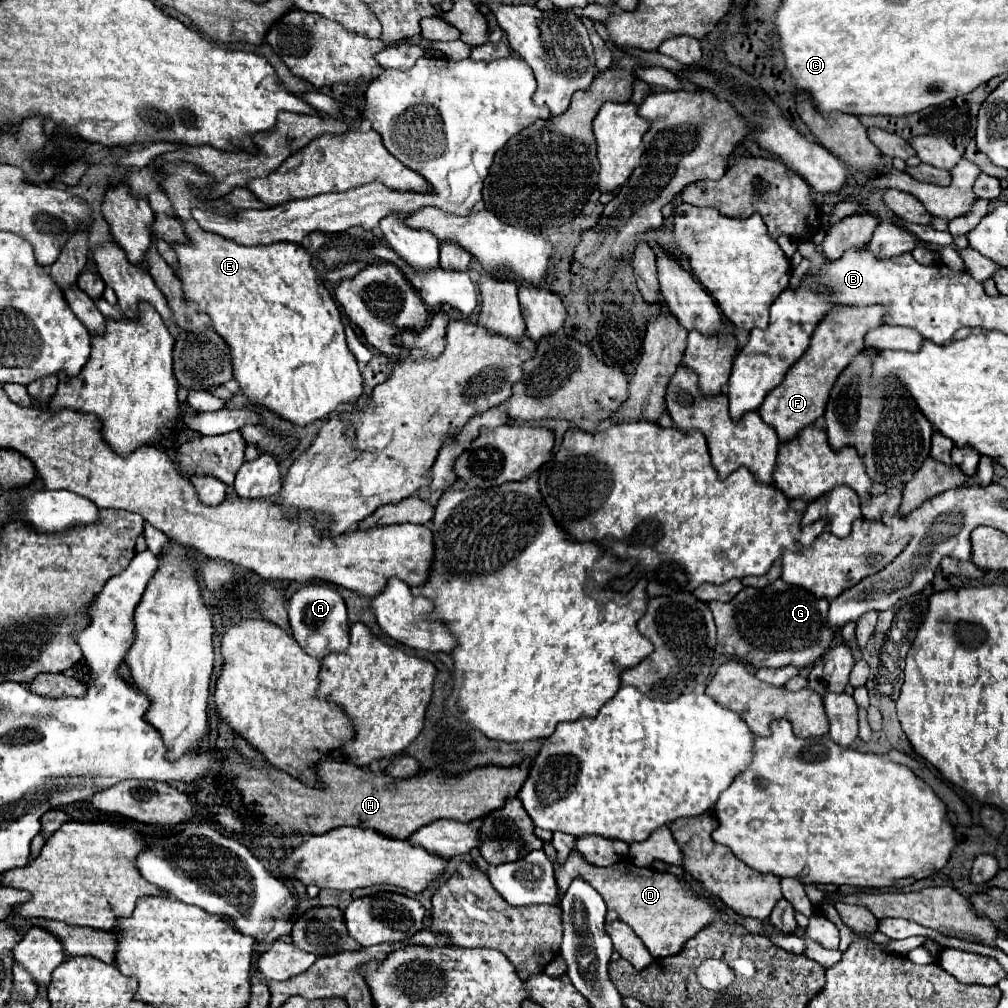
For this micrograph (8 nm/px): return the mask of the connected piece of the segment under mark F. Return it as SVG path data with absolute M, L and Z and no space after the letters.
M838 306L832 308L832 312L818 324L806 354L786 372L782 384L776 386L764 398L758 410L762 420L776 430L782 442L794 438L802 428L814 424L824 414L830 390L838 374L860 352L860 348L864 350L866 332L882 326L882 314L884 314L882 306L862 306L862 308Z

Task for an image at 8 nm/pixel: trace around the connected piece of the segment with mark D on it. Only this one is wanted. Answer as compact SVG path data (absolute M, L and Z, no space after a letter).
M550 842L544 844L544 850L552 858L558 888L562 892L568 890L572 878L582 876L600 892L606 906L610 910L614 908L618 912L618 918L626 922L636 932L636 936L642 938L654 958L676 956L684 948L684 944L714 918L714 908L708 902L688 894L674 874L660 874L650 868L638 868L636 864L632 864L632 860L620 860L608 868L598 868L580 860L576 852L572 852L564 864L558 864L556 850Z

